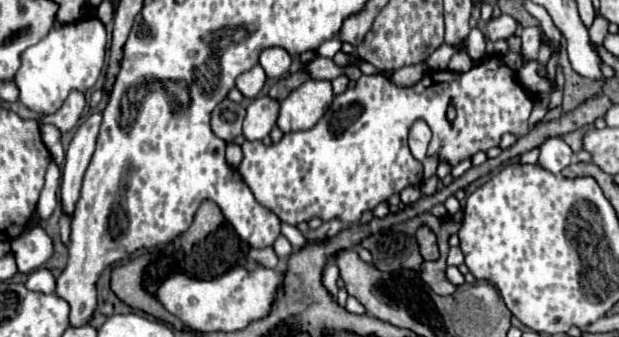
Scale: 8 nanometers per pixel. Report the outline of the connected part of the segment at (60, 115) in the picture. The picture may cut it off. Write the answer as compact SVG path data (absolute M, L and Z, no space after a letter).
M73 92L73 94L69 94L69 98L63 102L63 106L53 116L43 116L39 122L53 124L65 134L79 122L83 108L85 108L85 96L81 92Z

